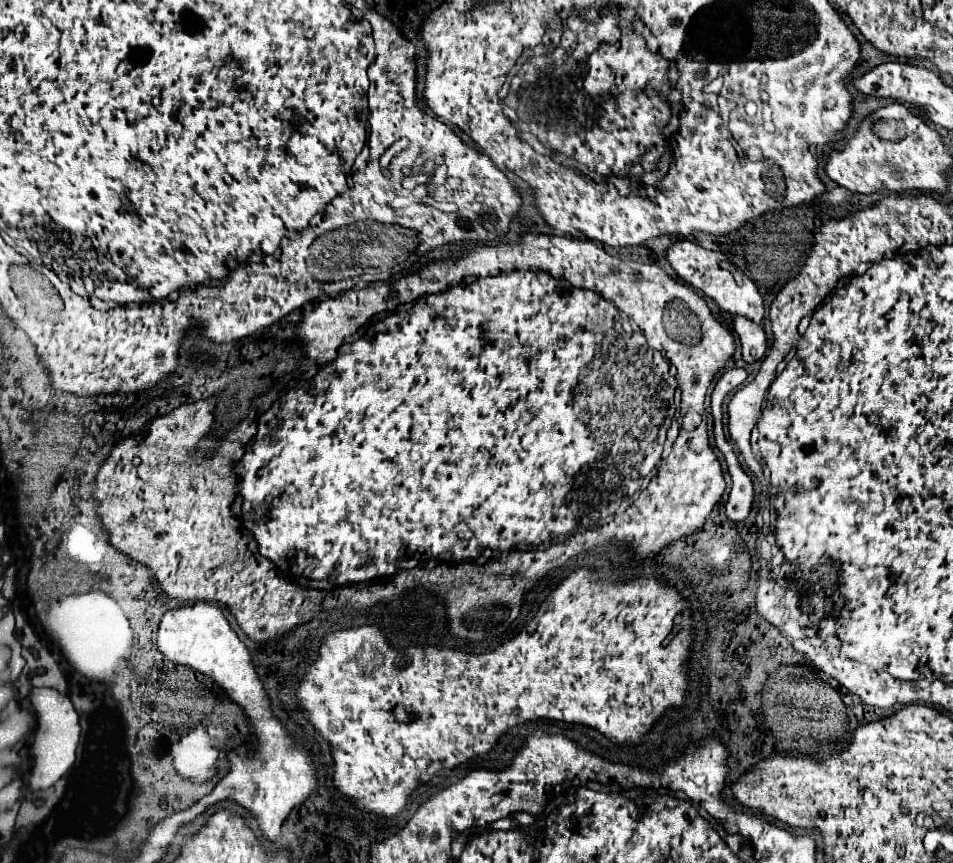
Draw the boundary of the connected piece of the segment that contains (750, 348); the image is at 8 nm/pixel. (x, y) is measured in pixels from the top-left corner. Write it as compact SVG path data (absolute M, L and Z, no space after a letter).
M733 317L733 327L741 339L741 351L745 363L755 363L765 357L767 351L767 337L761 325L745 319L745 317Z

